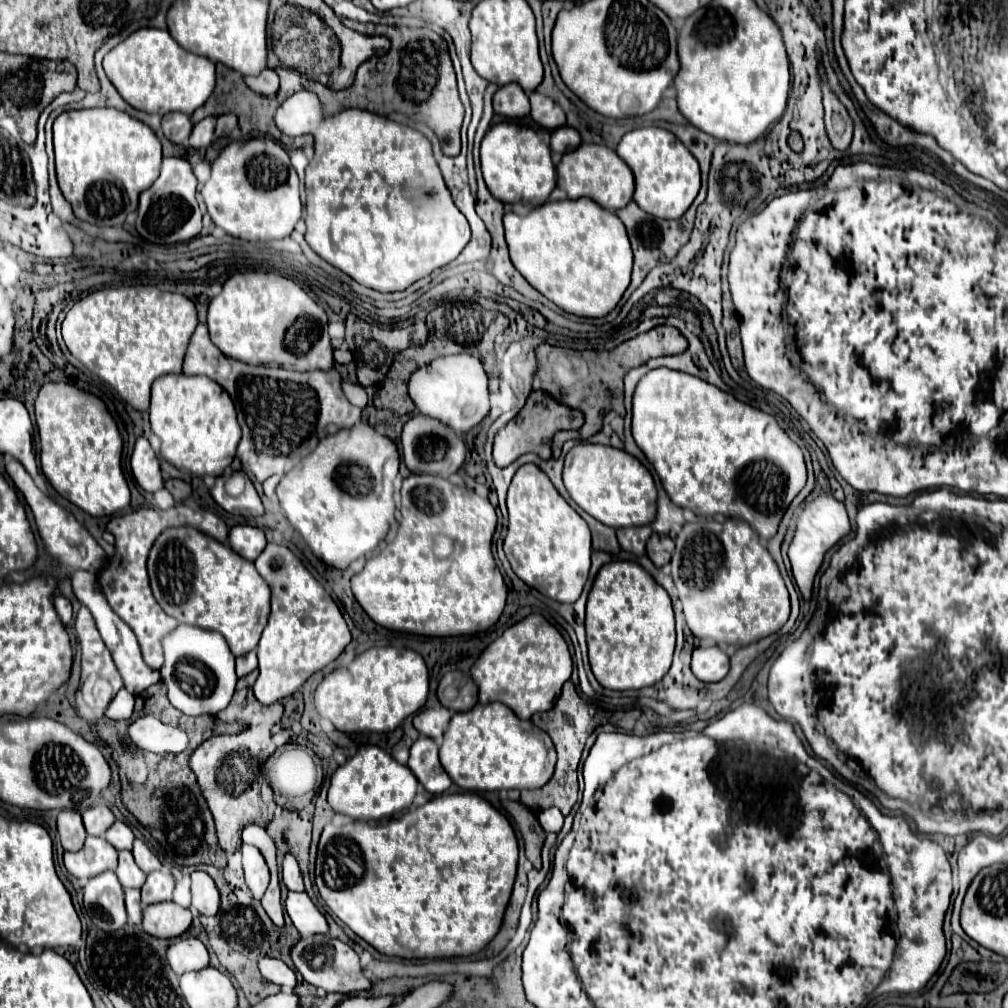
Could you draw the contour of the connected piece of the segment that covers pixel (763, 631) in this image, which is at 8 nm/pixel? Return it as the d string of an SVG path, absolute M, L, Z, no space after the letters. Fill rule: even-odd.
M700 518L686 524L676 538L676 550L670 564L678 598L684 604L686 624L696 638L708 638L716 644L746 646L778 632L788 622L790 600L780 570L770 552L762 546L754 528L744 520L728 518L726 522L716 522L712 518Z

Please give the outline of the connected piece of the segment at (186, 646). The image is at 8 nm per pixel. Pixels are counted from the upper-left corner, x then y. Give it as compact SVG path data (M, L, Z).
M178 624L176 630L162 638L162 650L164 664L160 668L160 678L168 688L168 698L174 708L186 716L216 716L230 704L236 686L234 654L230 654L230 648L220 634Z

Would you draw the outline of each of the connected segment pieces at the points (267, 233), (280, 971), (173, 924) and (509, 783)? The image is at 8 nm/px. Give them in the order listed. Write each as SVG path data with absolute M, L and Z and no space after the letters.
M272 138L228 144L214 160L212 176L200 194L216 226L230 236L252 242L270 242L290 236L302 212L298 174L286 150Z
M262 958L258 962L258 966L260 966L260 974L266 980L270 980L270 982L282 986L282 988L290 988L290 990L296 988L296 972L288 964L284 964L282 960Z
M160 902L144 908L142 928L156 938L178 938L192 924L192 912L176 902Z
M502 702L476 704L468 712L456 712L450 720L450 726L444 734L440 746L440 762L454 784L472 792L492 792L492 790L522 790L522 788L542 788L554 774L556 750L550 736L534 726L530 720L520 720L508 706Z

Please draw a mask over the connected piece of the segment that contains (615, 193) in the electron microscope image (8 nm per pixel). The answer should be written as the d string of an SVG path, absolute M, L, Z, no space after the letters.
M580 144L578 150L564 154L556 166L558 188L564 188L568 198L592 198L606 210L618 210L632 200L634 178L628 164L608 146L602 144Z

